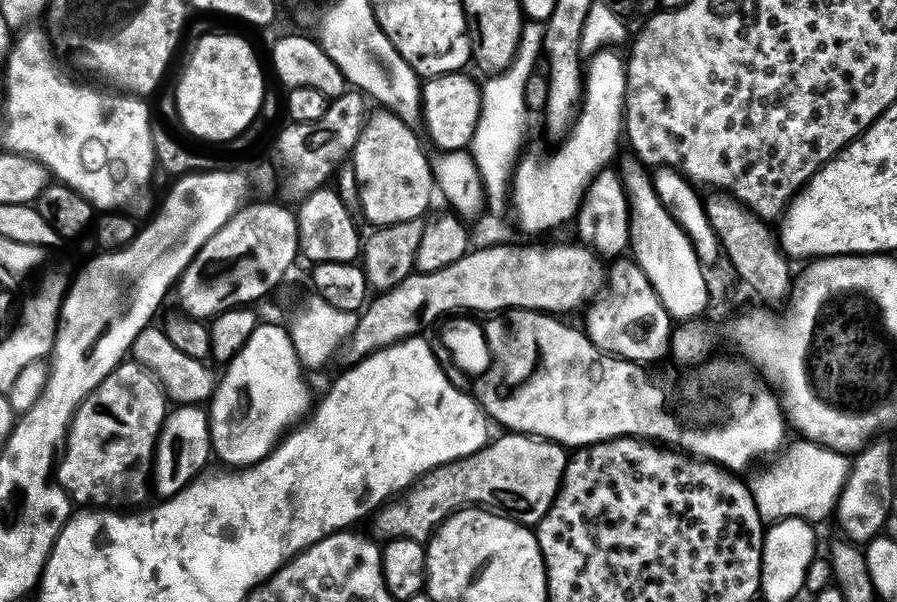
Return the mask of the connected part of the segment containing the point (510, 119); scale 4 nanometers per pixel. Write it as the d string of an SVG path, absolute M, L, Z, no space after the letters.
M527 21L522 38L519 40L514 63L502 75L487 79L481 91L482 110L478 129L470 145L470 155L483 179L487 215L494 220L502 219L507 210L508 213L510 210L515 171L521 159L519 156L526 132L526 110L528 111L526 88L528 81L537 71L537 62L541 61L544 40L545 23Z

